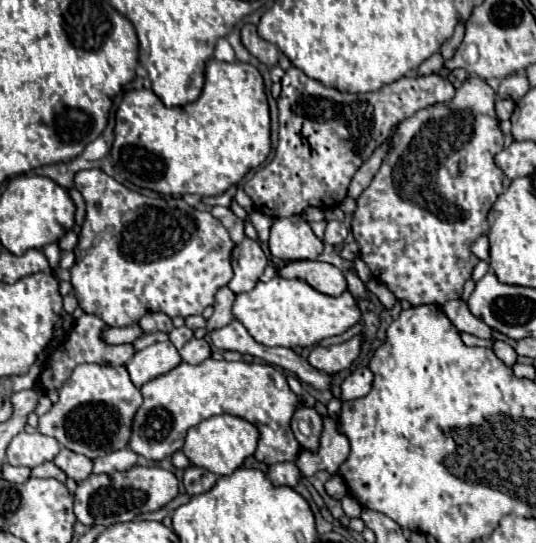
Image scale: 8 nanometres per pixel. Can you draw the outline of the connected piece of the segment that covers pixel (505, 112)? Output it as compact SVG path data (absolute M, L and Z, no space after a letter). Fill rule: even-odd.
M497 99L497 101L495 101L495 111L497 111L499 121L509 119L511 113L513 113L513 107L515 107L515 103L509 101L509 99Z

